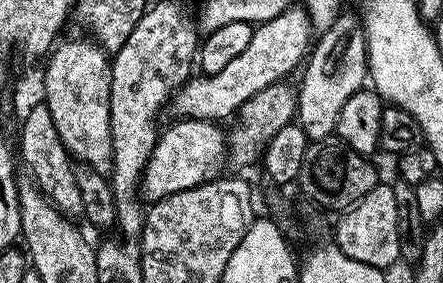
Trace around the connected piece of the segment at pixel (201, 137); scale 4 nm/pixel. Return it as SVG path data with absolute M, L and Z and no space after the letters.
M179 118L174 122L176 124L160 131L159 140L143 171L141 196L144 201L164 200L181 190L196 188L199 184L214 180L222 173L219 171L222 170L223 164L228 163L227 137L216 121Z

